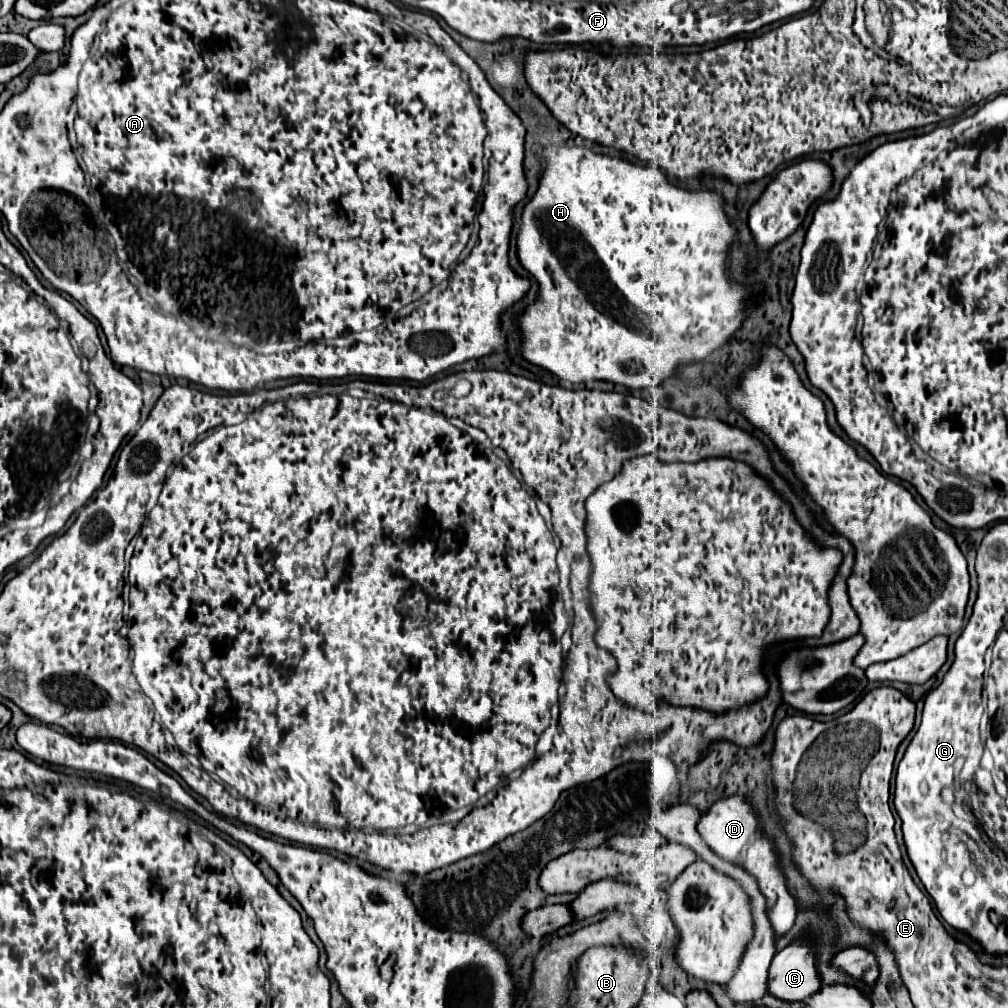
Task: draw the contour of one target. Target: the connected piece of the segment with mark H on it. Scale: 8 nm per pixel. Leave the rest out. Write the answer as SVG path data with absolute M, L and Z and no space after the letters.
M547 146L543 150L545 170L541 176L541 184L537 194L531 198L529 204L523 208L523 216L519 222L519 236L517 236L517 250L519 260L539 282L539 300L521 316L521 330L523 330L523 344L521 354L531 364L537 364L563 380L569 382L587 382L587 380L609 380L615 384L623 384L627 388L645 388L645 380L649 386L661 384L661 380L669 378L677 364L687 364L693 360L703 360L715 348L723 346L727 338L741 326L745 314L743 308L751 304L753 292L759 288L745 288L739 284L731 284L725 278L725 260L727 248L735 238L735 230L729 226L723 200L715 192L687 192L667 182L665 174L659 166L633 166L619 158L599 156L591 150L583 150L577 146Z

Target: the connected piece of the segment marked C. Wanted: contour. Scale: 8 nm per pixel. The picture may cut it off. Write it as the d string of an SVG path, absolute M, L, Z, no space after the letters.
M797 938L785 950L775 954L769 978L767 994L783 1002L799 1002L817 992L821 978L811 958L811 944L805 938Z

